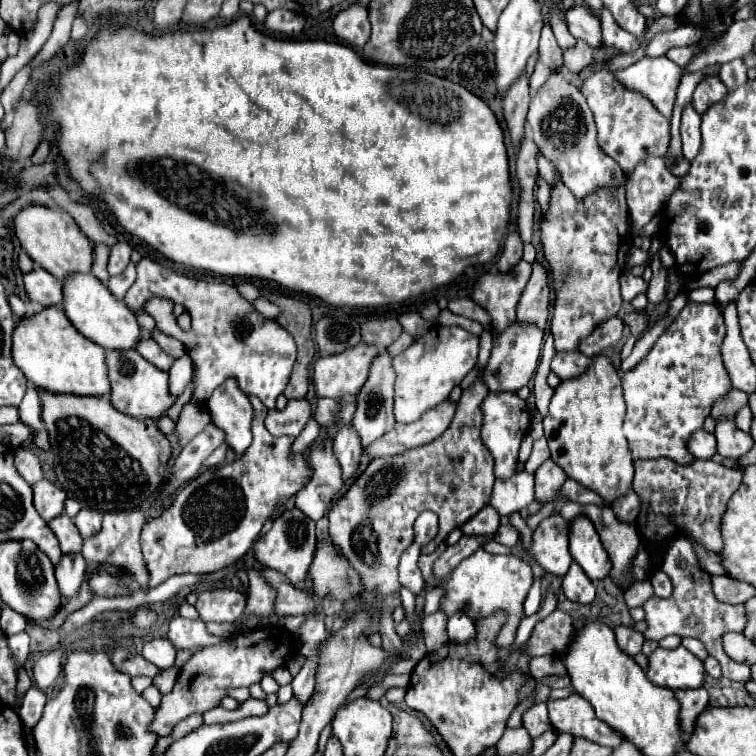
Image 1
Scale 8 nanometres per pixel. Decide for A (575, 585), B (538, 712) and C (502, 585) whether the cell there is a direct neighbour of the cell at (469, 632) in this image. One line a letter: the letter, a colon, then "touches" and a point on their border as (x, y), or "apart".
A: apart
B: apart
C: touches (464, 614)

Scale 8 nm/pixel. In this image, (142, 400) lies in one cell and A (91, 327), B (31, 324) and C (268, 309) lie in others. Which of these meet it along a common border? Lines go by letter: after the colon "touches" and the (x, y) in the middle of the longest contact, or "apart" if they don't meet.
A: touches (120, 349)
B: touches (106, 373)
C: apart

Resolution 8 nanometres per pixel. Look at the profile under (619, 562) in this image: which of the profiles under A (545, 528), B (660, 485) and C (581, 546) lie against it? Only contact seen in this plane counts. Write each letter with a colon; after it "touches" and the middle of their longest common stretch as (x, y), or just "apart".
A: touches (563, 517)
B: touches (639, 534)
C: touches (599, 538)

